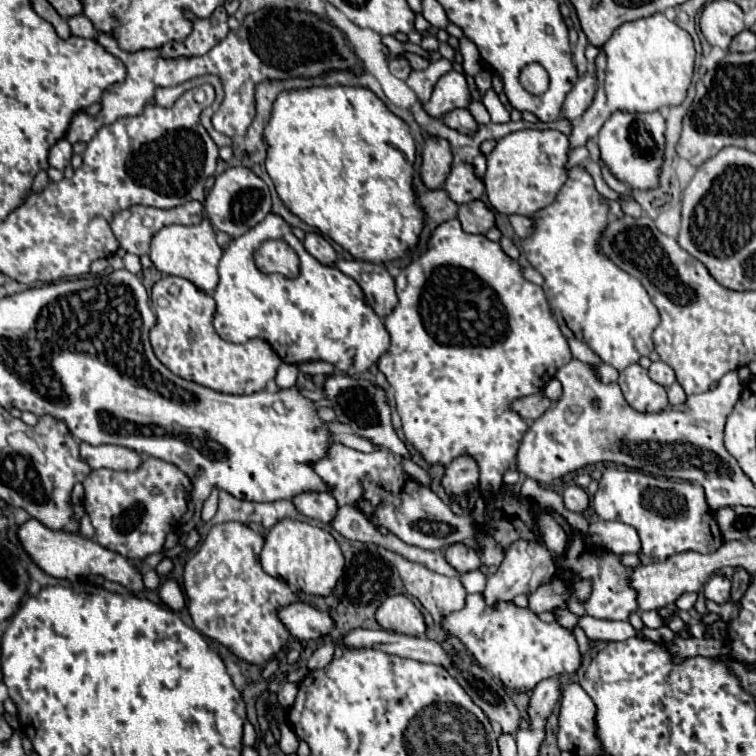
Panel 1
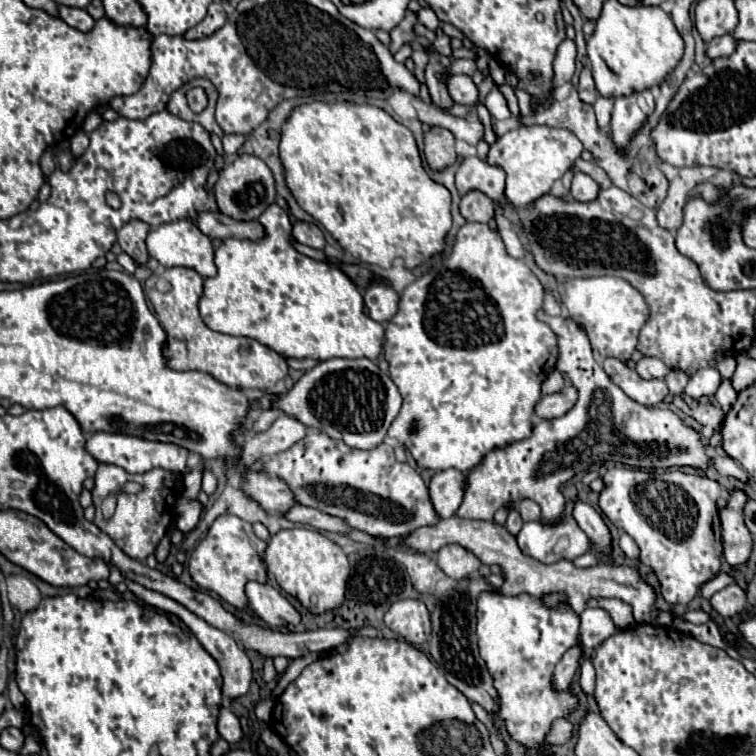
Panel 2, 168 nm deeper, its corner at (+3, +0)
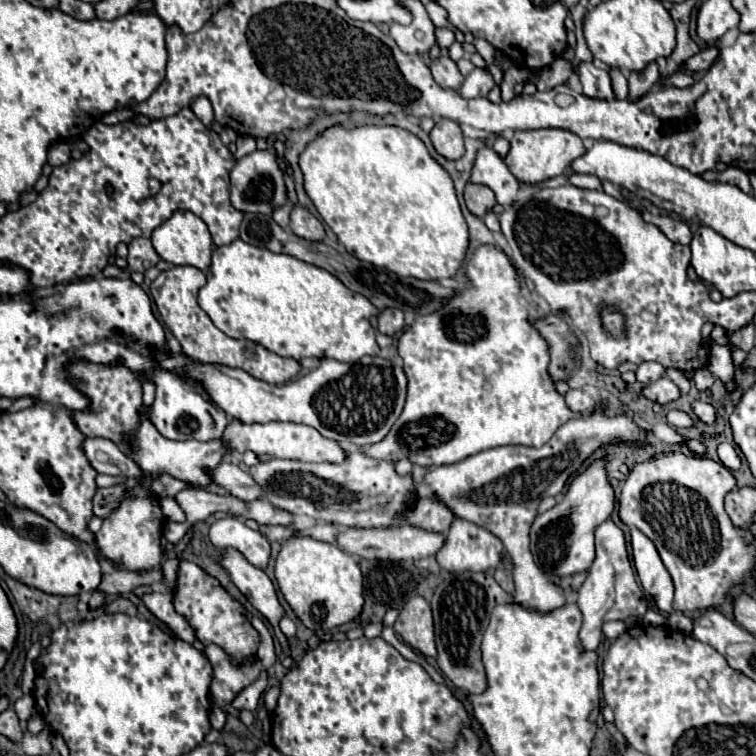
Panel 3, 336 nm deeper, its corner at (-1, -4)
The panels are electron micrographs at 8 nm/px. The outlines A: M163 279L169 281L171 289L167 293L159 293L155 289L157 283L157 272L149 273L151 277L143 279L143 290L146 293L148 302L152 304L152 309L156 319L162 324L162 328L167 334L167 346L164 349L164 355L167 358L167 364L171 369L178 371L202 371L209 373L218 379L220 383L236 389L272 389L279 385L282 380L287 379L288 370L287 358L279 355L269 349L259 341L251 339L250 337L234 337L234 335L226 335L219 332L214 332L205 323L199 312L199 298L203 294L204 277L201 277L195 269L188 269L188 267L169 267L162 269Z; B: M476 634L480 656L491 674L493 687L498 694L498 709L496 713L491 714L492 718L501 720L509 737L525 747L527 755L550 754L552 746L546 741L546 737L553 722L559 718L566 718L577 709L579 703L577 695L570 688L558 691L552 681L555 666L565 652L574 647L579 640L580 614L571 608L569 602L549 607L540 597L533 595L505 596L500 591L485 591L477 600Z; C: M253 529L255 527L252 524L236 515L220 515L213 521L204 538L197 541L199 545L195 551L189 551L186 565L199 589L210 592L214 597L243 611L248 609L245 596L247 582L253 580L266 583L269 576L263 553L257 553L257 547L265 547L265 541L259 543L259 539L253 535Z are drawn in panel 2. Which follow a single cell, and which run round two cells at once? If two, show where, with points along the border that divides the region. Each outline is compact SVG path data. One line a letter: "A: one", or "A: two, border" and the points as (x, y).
A: one
B: one
C: one

